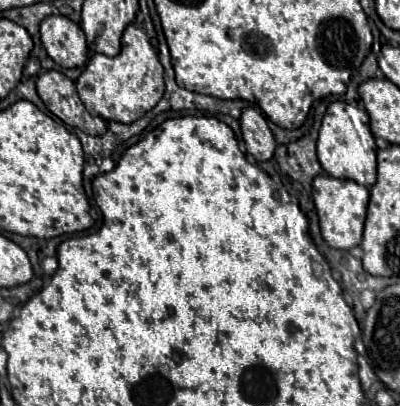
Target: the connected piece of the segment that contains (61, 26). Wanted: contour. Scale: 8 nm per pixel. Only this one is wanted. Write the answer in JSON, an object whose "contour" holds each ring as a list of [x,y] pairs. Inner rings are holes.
{"contour":[[[65,16],[41,20],[41,44],[49,58],[63,68],[77,68],[87,62],[87,42],[81,26]]]}

